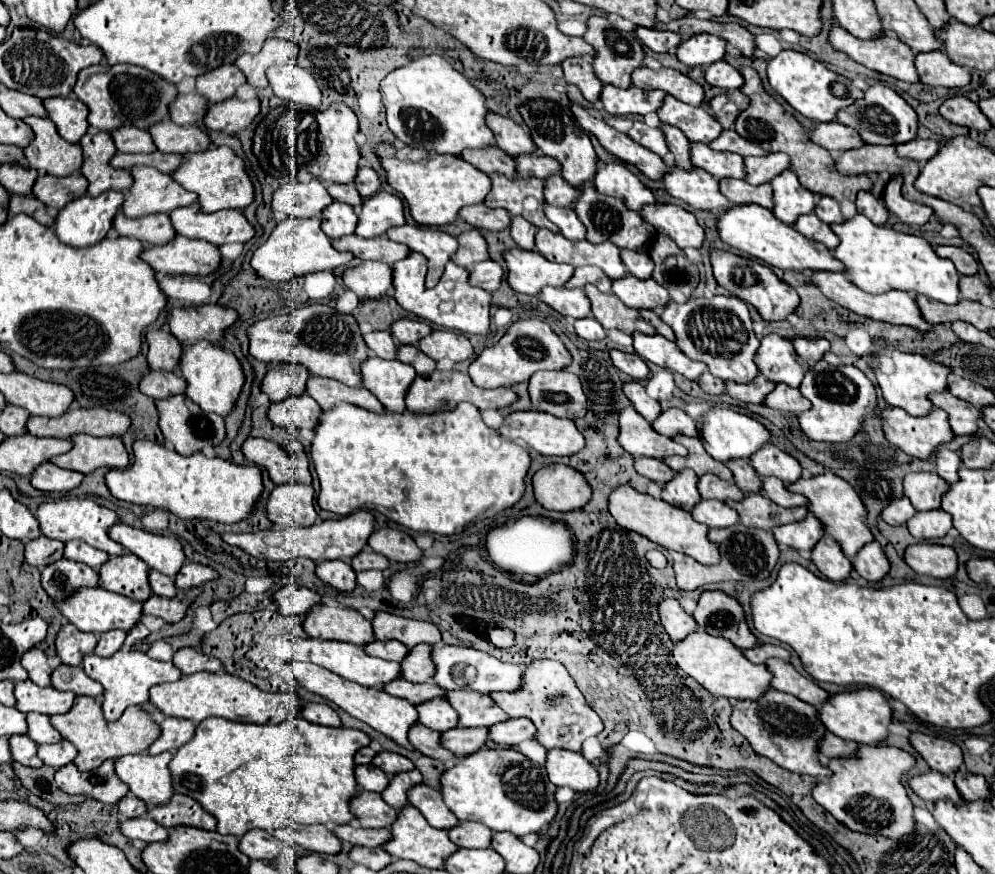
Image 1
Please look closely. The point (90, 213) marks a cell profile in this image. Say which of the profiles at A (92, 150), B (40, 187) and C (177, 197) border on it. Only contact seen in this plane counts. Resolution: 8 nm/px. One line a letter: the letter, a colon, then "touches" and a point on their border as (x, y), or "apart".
A: touches (105, 191)
B: touches (70, 201)
C: touches (123, 201)

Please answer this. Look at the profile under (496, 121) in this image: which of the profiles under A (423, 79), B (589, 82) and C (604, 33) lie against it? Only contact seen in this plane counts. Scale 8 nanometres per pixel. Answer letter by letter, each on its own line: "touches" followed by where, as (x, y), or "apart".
A: touches (488, 128)
B: apart
C: apart

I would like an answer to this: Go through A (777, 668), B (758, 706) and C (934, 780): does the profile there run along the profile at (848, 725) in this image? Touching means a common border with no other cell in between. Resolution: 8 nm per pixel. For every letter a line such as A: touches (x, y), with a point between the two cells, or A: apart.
A: touches (823, 701)
B: touches (819, 720)
C: apart

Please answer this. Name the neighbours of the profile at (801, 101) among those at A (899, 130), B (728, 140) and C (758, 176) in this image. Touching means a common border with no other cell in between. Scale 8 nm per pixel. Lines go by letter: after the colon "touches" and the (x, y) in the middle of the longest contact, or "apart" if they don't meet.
A: touches (850, 105)
B: apart
C: apart

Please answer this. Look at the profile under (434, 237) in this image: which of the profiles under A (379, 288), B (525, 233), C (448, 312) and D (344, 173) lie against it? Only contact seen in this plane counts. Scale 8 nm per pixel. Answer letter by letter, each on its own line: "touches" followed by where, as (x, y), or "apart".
A: apart
B: apart
C: touches (427, 269)
D: apart

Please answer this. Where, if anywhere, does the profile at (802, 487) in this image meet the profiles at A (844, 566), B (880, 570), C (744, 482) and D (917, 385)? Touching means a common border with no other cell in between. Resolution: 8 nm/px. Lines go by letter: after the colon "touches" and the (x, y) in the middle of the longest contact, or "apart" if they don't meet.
A: touches (839, 546)
B: touches (860, 548)
C: apart
D: apart

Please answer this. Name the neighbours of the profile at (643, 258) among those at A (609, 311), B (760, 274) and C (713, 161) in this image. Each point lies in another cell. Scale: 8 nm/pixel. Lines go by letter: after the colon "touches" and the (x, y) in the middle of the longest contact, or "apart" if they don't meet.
A: apart
B: apart
C: apart

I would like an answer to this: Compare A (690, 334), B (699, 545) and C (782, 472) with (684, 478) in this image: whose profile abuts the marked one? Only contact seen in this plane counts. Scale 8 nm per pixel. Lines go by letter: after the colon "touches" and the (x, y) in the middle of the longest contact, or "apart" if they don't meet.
A: apart
B: touches (674, 504)
C: apart

